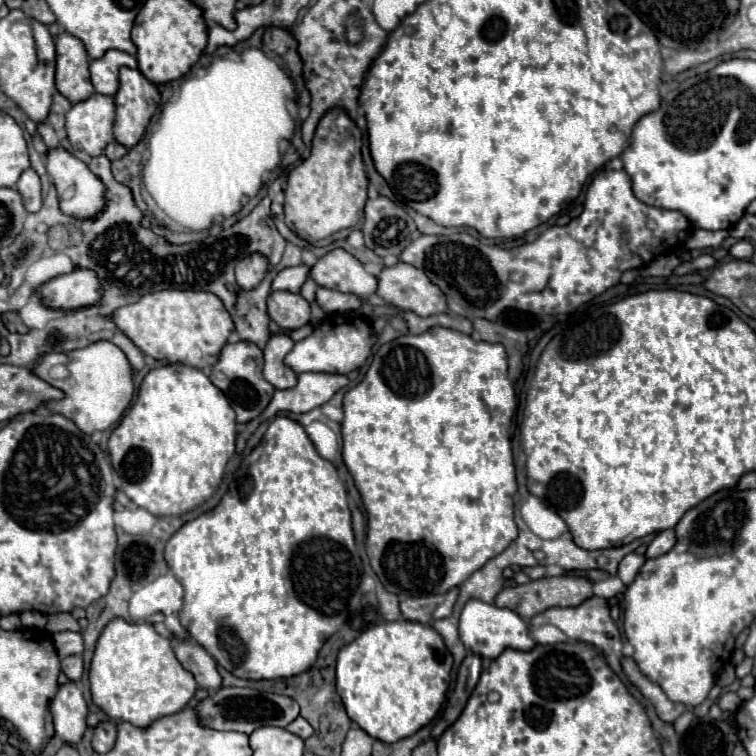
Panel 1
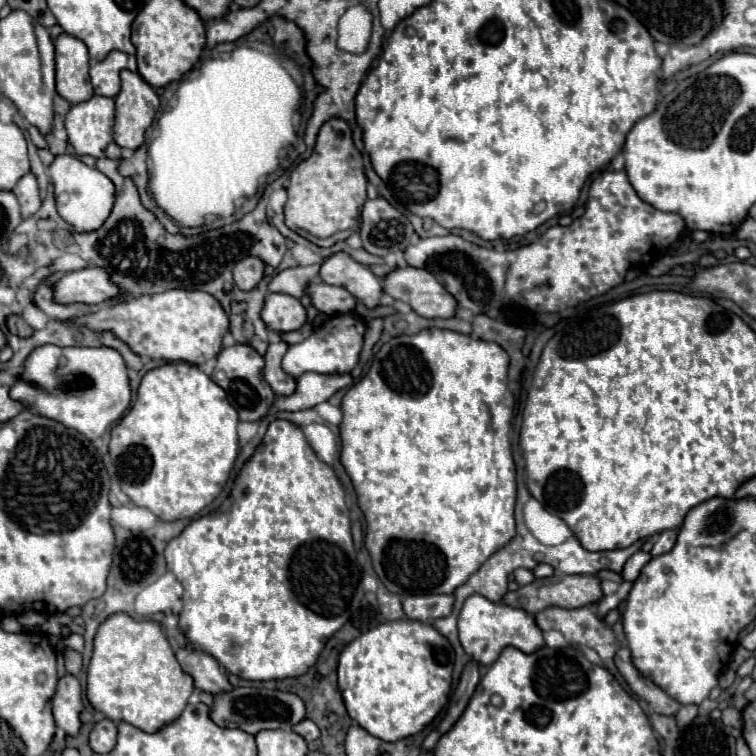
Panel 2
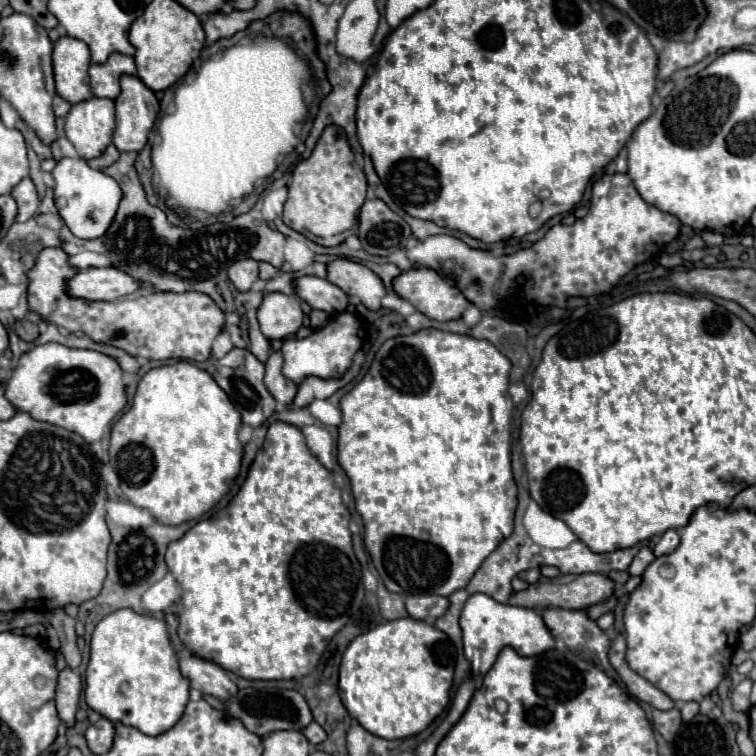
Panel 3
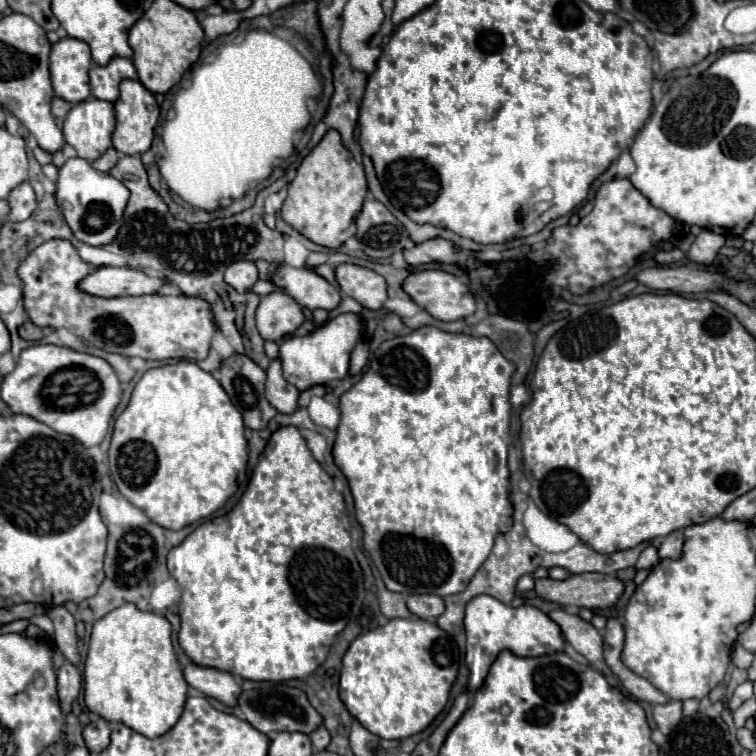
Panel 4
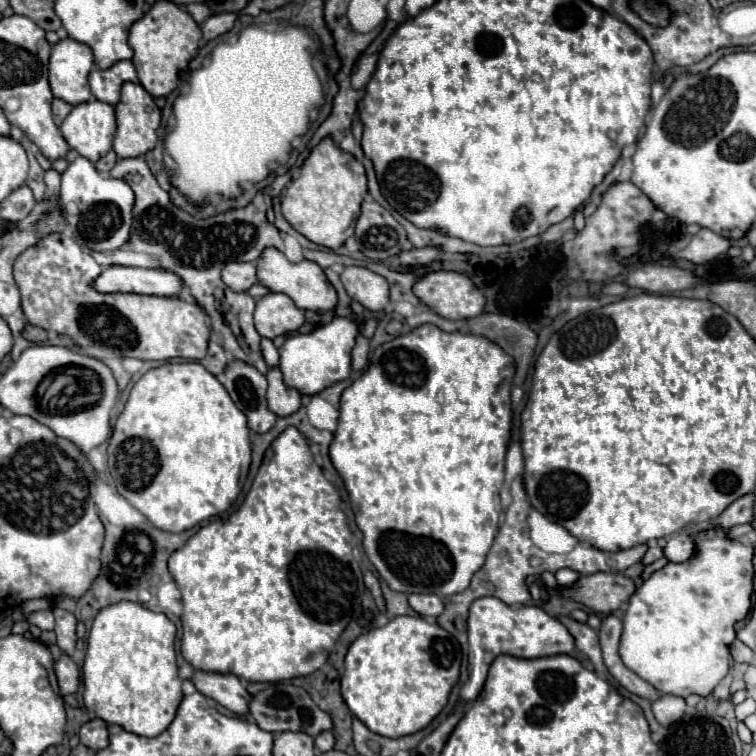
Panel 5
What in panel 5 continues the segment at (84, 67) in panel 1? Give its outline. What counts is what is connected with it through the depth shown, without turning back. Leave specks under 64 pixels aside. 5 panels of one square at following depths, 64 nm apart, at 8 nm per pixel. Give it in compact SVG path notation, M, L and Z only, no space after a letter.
M72 38L60 40L50 54L50 86L52 94L72 106L92 98L88 74L94 66L92 50Z

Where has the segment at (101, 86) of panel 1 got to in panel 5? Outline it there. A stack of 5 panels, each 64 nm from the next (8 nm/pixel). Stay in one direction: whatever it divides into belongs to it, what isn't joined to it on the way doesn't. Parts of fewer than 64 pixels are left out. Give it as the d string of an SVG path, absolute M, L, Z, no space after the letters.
M130 60L116 62L108 70L92 70L90 72L90 90L96 100L106 104L116 104L120 100L120 88L124 82L138 82L136 68Z

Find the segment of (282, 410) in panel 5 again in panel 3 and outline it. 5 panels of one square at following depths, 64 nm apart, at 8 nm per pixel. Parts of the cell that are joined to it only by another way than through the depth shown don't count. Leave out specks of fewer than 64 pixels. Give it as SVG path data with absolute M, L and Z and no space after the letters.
M280 352L270 354L268 364L266 364L264 384L276 402L280 402L286 408L292 406L298 388L296 388L296 384L292 384L292 380L284 378L284 374L282 374L282 354Z

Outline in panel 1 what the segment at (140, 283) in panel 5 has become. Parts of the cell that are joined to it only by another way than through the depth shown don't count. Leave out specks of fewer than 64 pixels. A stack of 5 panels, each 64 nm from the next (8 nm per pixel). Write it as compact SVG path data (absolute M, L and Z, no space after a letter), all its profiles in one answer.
M78 268L62 274L40 288L40 302L50 308L72 310L100 302L102 284L94 270Z

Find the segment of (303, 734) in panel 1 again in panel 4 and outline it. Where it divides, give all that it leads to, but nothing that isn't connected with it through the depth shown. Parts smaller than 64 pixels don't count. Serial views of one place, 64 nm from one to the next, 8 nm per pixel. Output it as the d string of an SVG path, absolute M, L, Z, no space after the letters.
M318 728L316 732L312 732L310 740L312 740L316 750L326 750L328 744L330 744L330 732L326 728Z

